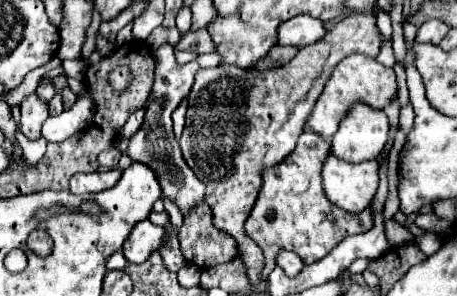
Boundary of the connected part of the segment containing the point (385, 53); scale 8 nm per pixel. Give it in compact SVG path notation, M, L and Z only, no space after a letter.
M386 43L386 45L382 45L382 49L380 49L380 55L376 57L382 65L386 65L386 67L394 67L396 65L396 61L394 61L394 53L392 53L392 45L390 43Z

